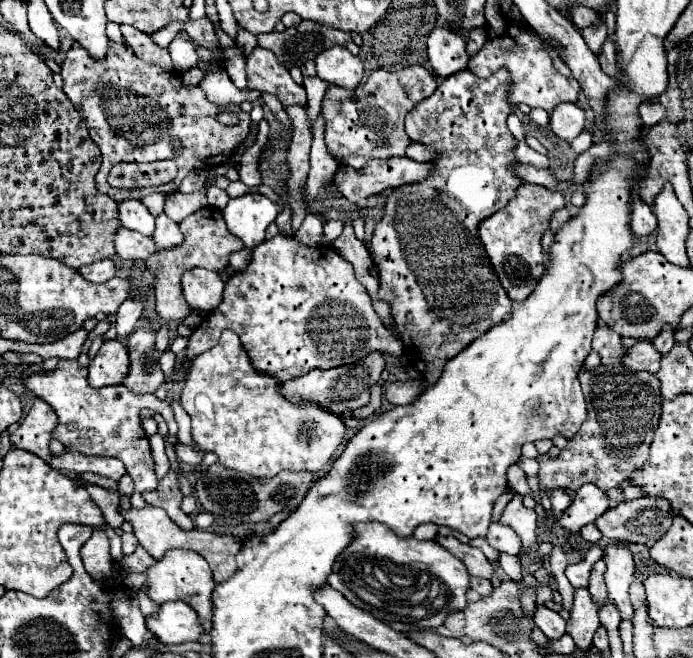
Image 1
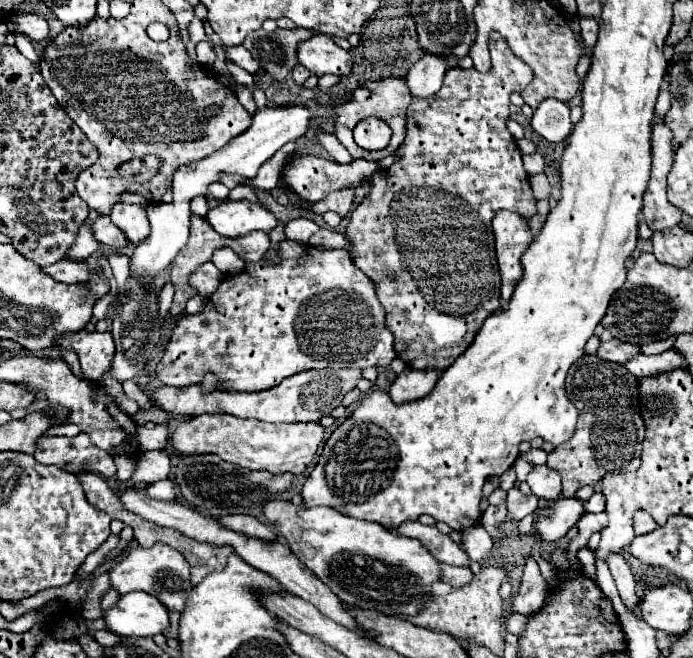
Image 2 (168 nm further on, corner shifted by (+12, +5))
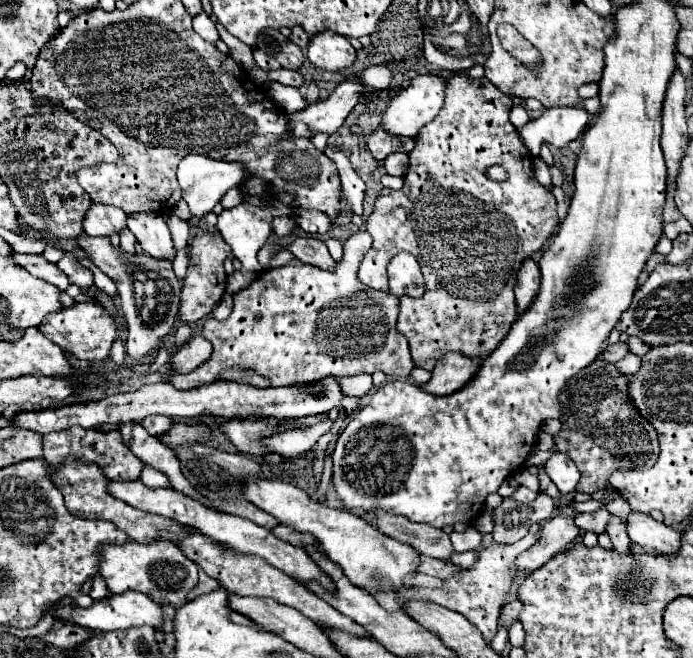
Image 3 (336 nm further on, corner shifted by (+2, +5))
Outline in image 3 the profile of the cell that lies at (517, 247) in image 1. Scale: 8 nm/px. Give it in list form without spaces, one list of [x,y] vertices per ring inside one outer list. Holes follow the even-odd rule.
[[[528,258],[520,270],[518,270],[518,282],[516,282],[516,306],[518,310],[526,310],[530,302],[534,300],[540,286],[540,270],[532,258]]]

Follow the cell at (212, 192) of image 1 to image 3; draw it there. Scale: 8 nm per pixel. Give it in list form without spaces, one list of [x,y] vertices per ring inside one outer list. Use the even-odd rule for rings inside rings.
[[[237,187],[230,189],[220,201],[224,209],[233,208],[241,202],[242,195],[240,193],[240,189]]]

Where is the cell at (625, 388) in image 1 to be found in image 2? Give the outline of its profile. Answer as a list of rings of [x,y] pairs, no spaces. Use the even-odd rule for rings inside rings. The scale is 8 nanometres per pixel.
[[[582,356],[572,364],[568,376],[566,376],[566,396],[578,410],[578,422],[574,436],[556,446],[548,454],[548,464],[552,464],[554,470],[562,472],[562,494],[564,498],[572,498],[578,488],[582,486],[594,486],[604,478],[608,472],[636,472],[640,468],[640,454],[642,454],[642,442],[644,442],[644,422],[638,412],[638,378],[628,374],[622,364],[606,362],[598,356]]]

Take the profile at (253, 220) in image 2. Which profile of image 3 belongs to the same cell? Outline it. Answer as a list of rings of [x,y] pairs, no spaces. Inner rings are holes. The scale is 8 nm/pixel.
[[[242,202],[242,204],[234,206],[234,208],[224,210],[218,216],[216,226],[218,226],[222,238],[230,244],[234,256],[242,262],[242,272],[244,274],[232,274],[232,276],[228,276],[228,282],[226,282],[226,292],[236,294],[238,290],[242,290],[244,286],[250,284],[250,276],[256,276],[258,272],[262,272],[262,266],[256,260],[256,254],[266,244],[266,240],[268,240],[268,236],[272,232],[272,214],[270,214],[270,210],[266,206],[252,206],[248,202]]]

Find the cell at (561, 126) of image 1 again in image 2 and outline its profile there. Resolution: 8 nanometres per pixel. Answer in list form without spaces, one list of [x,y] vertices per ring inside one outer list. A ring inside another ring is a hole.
[[[546,98],[532,116],[532,128],[536,134],[540,134],[544,140],[556,144],[570,136],[572,122],[570,122],[570,108],[568,104]]]

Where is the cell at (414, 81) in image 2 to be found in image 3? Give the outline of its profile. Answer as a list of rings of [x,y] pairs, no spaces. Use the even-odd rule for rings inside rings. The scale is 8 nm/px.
[[[422,74],[412,80],[390,104],[382,116],[382,128],[396,136],[416,136],[418,130],[436,118],[442,108],[446,78]]]

